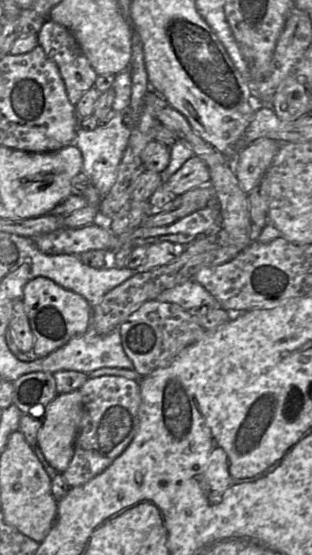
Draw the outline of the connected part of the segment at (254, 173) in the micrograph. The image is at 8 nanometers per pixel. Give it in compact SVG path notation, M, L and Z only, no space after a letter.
M259 138L240 150L234 159L233 170L240 187L246 194L260 182L279 145L277 140Z

